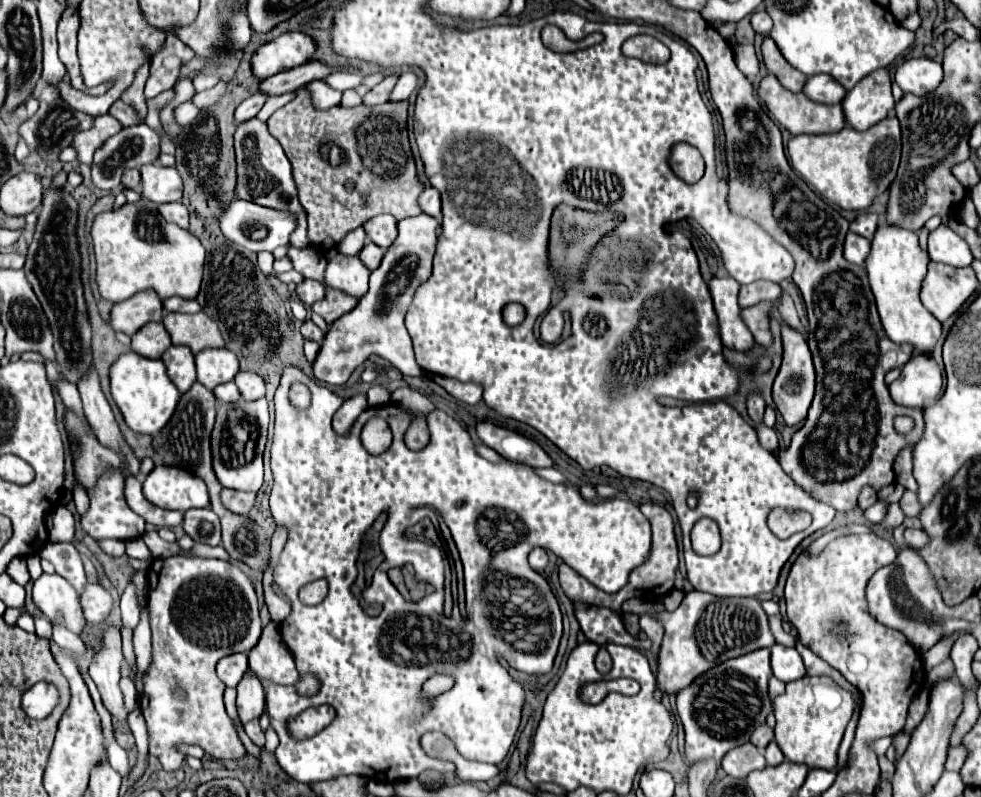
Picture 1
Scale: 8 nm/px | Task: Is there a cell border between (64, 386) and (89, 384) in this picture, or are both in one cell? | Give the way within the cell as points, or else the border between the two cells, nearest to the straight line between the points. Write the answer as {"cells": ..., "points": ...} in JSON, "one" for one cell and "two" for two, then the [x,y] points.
{"cells":"two","points":[[76,383],[82,400],[82,411],[84,411],[85,420]]}

